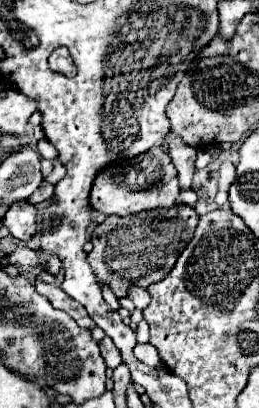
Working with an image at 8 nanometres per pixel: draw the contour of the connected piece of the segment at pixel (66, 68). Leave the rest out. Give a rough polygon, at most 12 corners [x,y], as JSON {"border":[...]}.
{"border":[[58,47],[50,57],[54,71],[74,77],[72,57],[66,47]]}

